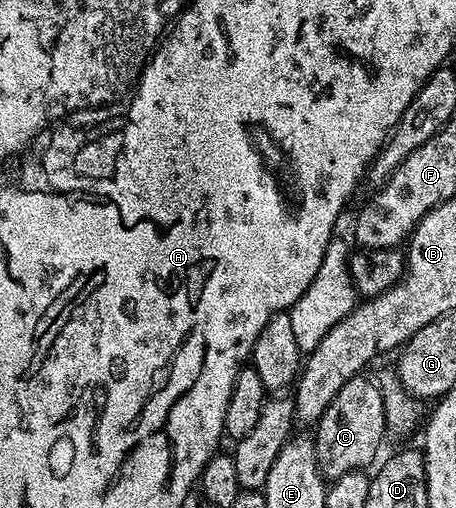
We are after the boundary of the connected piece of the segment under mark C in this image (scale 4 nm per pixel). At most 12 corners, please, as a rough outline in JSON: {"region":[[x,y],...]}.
{"region":[[368,375],[334,395],[314,429],[325,478],[367,470],[387,428]]}

